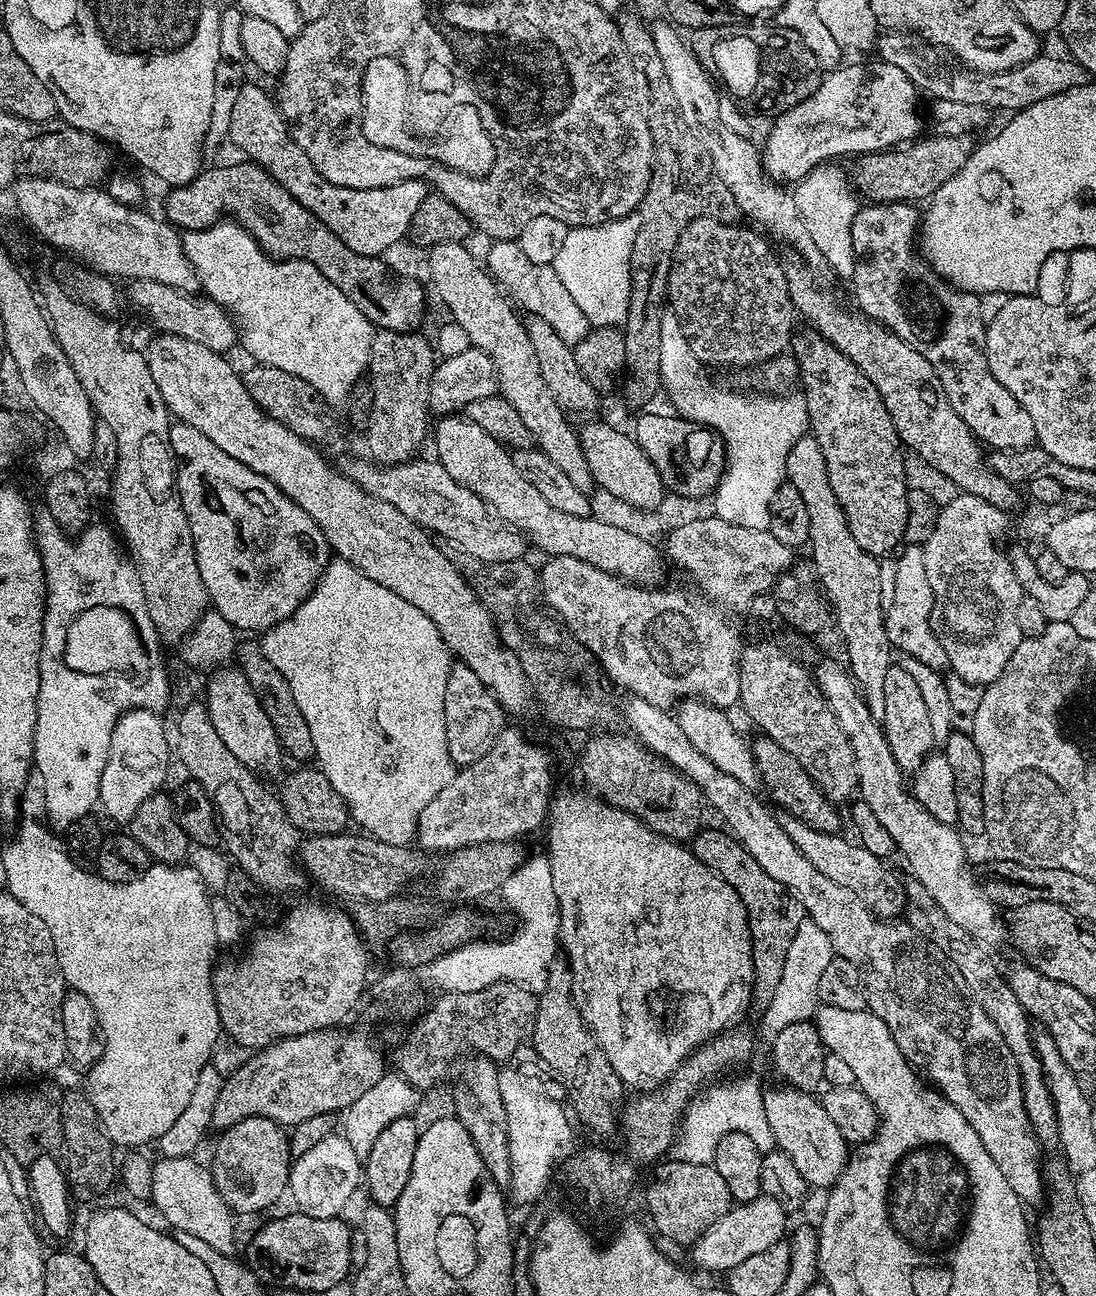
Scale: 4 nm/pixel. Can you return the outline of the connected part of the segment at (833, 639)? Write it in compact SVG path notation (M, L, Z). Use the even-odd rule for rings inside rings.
M793 563L783 574L777 576L774 585L776 597L776 611L782 614L782 620L793 624L818 651L827 659L847 665L848 651L846 642L842 638L842 630L838 626L836 616L832 612L832 606L828 602L824 589L820 586L820 580L816 577L816 569L811 563Z

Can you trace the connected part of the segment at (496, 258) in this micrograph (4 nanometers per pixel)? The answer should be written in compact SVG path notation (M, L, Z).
M498 240L487 246L489 248L486 271L500 285L504 295L517 309L525 308L528 316L537 316L542 318L542 322L550 322L550 327L557 332L558 338L562 338L562 342L574 346L578 342L582 342L582 338L586 338L586 334L590 330L586 314L582 314L582 310L578 310L574 298L570 298L566 286L562 286L562 281L552 269L551 264L530 262L530 258L526 258L526 254L522 254L516 240Z

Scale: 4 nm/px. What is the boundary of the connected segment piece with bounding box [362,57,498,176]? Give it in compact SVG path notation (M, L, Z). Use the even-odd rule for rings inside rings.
M394 57L376 58L364 68L362 78L362 134L374 146L384 148L388 152L400 152L403 156L427 156L429 160L437 160L439 164L450 166L459 172L471 176L487 176L498 161L498 148L490 148L488 152L484 144L489 144L494 136L488 132L487 126L480 128L480 120L476 120L476 112L472 108L464 108L464 140L456 140L456 148L424 148L424 144L416 144L416 140L408 140L408 132L404 132L404 101L409 90L407 72L402 63Z

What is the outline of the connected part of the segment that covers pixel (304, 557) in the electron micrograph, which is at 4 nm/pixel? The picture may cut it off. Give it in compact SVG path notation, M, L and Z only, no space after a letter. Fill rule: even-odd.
M173 423L168 429L168 441L178 465L176 491L180 493L180 506L190 522L198 574L202 574L211 607L241 633L267 632L278 622L293 616L298 606L315 592L320 575L330 563L327 538L314 518L310 518L302 506L286 498L274 482L262 478L262 474L254 474L254 470L230 458L230 454L218 450L218 446L214 446L206 434L198 434L194 426Z

